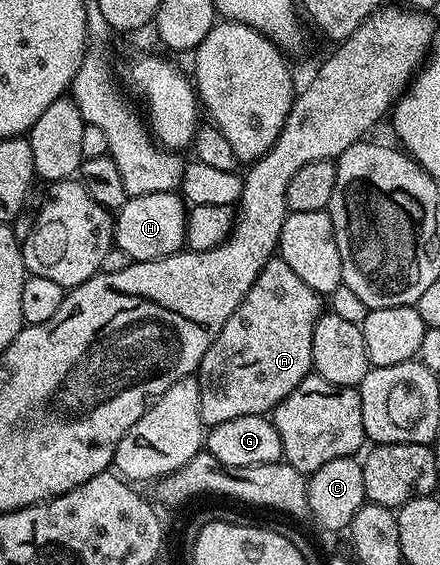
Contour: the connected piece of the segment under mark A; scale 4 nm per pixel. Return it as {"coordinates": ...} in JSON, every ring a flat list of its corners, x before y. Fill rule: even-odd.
{"coordinates":[[275,256,266,262,252,288,248,288,248,296,244,296,236,312,228,316,224,328,220,328,216,340,212,340,208,352,204,352,204,360,198,365,196,377,200,384,202,425,209,428,224,424,224,420,236,420,236,416,266,414,279,406,312,372,312,332,323,310,320,295,308,288,281,257]]}

